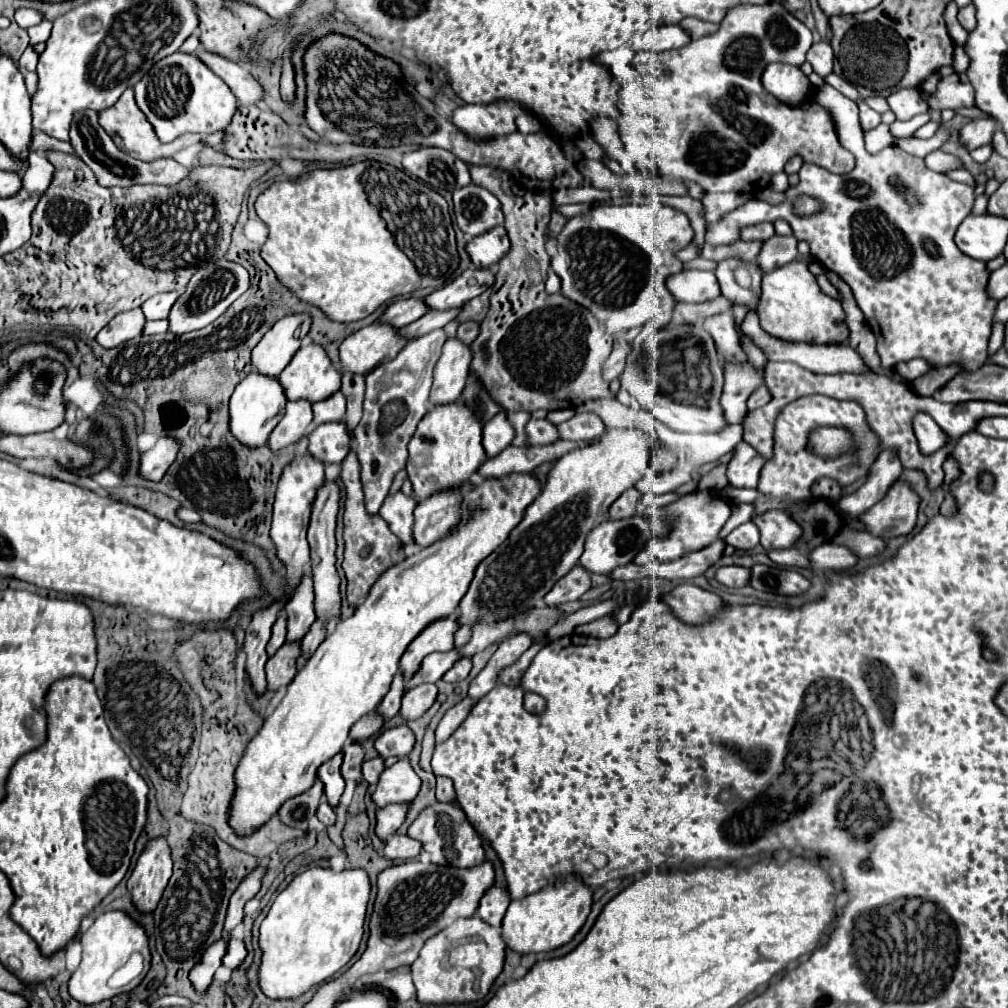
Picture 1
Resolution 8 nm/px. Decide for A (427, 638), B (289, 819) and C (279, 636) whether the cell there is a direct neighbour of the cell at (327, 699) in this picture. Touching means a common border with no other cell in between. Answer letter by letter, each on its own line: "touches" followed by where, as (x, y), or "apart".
A: touches (420, 633)
B: touches (297, 795)
C: apart

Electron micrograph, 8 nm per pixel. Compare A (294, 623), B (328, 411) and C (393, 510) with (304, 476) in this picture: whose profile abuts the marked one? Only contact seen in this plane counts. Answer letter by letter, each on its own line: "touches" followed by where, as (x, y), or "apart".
A: touches (300, 580)
B: apart
C: apart

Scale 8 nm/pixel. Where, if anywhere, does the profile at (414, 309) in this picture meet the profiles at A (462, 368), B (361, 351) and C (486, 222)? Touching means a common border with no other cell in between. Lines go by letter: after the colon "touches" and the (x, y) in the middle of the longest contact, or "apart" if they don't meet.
A: apart
B: touches (388, 324)
C: apart

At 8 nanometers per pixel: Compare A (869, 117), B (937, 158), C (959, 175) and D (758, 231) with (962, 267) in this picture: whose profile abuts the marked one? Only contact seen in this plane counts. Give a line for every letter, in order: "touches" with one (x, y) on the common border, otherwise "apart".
A: touches (858, 116)
B: touches (932, 169)
C: touches (959, 181)
D: touches (754, 225)

